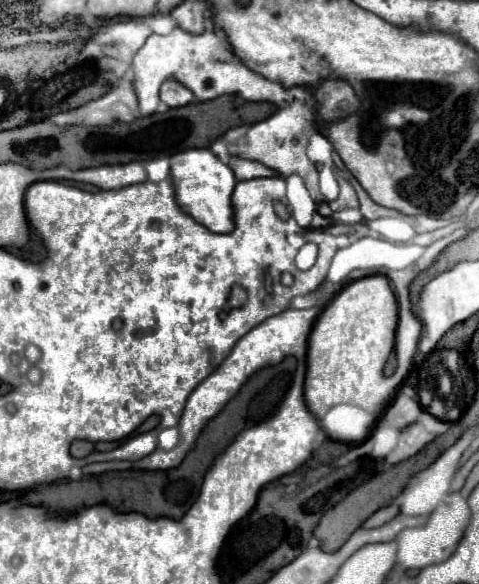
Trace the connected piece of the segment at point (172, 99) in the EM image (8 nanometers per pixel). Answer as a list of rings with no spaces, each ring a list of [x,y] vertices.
[[[166,81],[160,89],[160,101],[164,101],[168,107],[184,107],[194,101],[194,95],[176,81]]]

